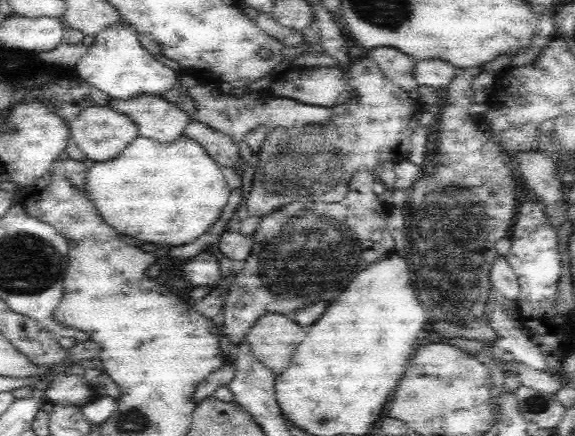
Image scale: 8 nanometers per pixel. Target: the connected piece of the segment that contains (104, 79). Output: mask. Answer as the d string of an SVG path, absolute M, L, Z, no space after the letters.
M121 21L112 26L101 31L87 48L86 54L77 61L74 69L79 78L116 102L137 96L161 96L168 89L177 86L177 73L141 46L137 31L131 25Z

